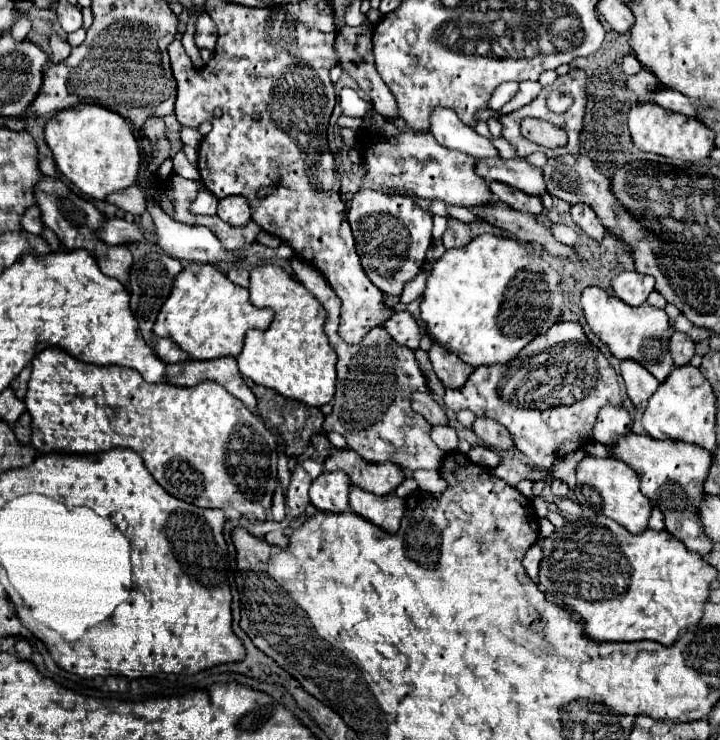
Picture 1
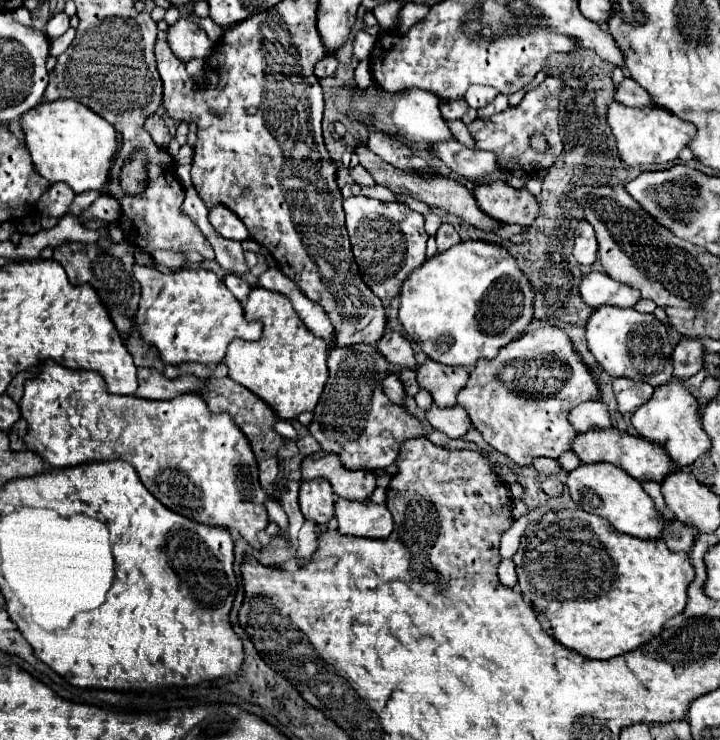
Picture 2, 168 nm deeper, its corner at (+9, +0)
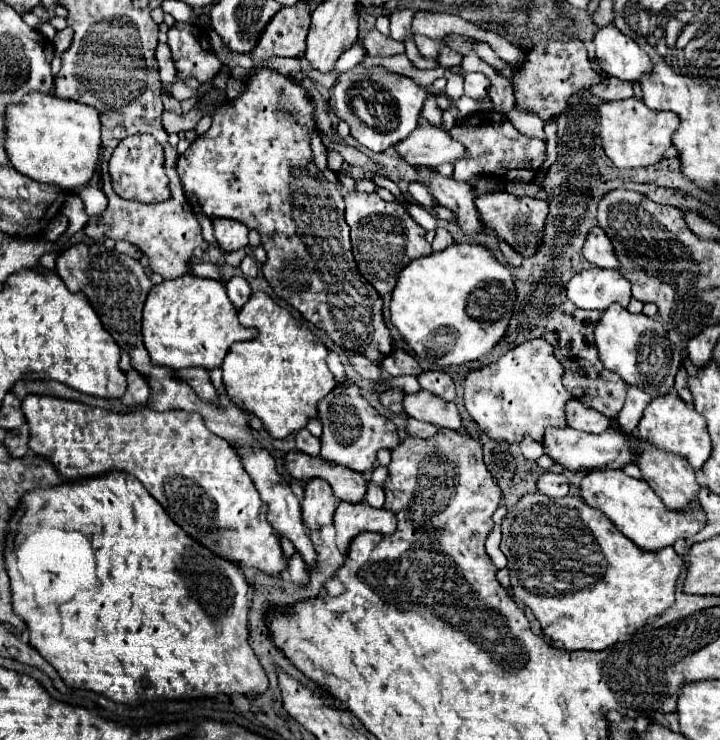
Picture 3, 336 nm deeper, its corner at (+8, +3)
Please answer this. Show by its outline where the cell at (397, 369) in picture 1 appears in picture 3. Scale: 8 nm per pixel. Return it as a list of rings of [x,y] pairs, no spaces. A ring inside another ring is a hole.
[[[339,382],[333,392],[329,392],[321,402],[319,402],[319,420],[323,424],[323,434],[321,434],[321,458],[329,462],[337,462],[341,466],[347,466],[355,472],[369,472],[375,468],[375,456],[379,450],[387,448],[393,450],[399,446],[399,434],[397,426],[381,416],[363,396],[361,388],[351,382]]]

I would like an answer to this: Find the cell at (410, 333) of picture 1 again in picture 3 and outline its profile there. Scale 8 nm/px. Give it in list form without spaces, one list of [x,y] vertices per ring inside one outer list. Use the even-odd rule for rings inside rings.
[[[395,348],[389,356],[385,356],[381,360],[381,368],[385,372],[389,372],[391,376],[403,376],[403,374],[413,374],[413,376],[419,376],[423,370],[417,362],[415,356],[411,356],[409,352],[401,350],[401,348]]]

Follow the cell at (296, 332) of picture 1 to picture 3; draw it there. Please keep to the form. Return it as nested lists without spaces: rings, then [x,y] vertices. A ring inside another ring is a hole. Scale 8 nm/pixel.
[[[265,292],[251,294],[249,302],[239,310],[239,322],[243,326],[257,328],[259,334],[255,340],[237,342],[229,348],[229,354],[225,356],[225,360],[221,364],[223,384],[227,386],[227,394],[235,402],[239,402],[239,406],[253,412],[257,418],[261,418],[263,426],[269,430],[269,434],[273,438],[285,438],[291,432],[305,428],[307,420],[317,416],[317,402],[321,398],[325,398],[325,394],[329,394],[329,390],[333,390],[333,384],[335,384],[335,378],[325,362],[325,358],[327,358],[325,344],[315,334],[313,334],[313,340],[311,340],[311,336],[305,336],[309,332],[309,328],[301,326],[301,322],[297,318],[293,318],[285,308],[281,308]]]

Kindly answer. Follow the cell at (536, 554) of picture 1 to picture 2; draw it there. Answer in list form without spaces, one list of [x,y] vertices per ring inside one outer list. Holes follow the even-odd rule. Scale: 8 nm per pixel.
[[[502,559],[498,567],[498,579],[504,587],[514,587],[516,585],[516,567],[512,559]]]

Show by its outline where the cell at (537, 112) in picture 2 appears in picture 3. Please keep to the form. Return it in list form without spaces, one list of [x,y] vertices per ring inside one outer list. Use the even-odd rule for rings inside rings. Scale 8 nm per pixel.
[[[485,110],[485,112],[475,112],[457,126],[449,130],[451,138],[459,140],[467,148],[467,156],[461,162],[455,162],[455,172],[453,178],[459,180],[471,180],[477,174],[495,174],[507,180],[523,180],[531,182],[545,162],[545,142],[541,138],[529,138],[521,134],[505,114],[495,112],[495,110]]]

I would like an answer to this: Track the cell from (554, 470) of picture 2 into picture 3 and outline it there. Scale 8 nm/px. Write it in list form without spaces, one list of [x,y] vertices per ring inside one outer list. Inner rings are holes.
[[[527,438],[525,442],[521,442],[521,452],[523,452],[523,456],[525,456],[527,460],[535,462],[537,458],[541,458],[541,456],[545,454],[545,448],[543,448],[543,444],[533,442],[531,438]]]

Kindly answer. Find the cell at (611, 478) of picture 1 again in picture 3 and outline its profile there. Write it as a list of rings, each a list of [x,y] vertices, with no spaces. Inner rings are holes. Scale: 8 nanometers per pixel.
[[[591,470],[581,480],[581,498],[601,510],[619,532],[623,532],[629,540],[633,540],[643,550],[659,550],[669,544],[675,544],[675,540],[683,538],[687,540],[701,528],[699,518],[687,518],[683,512],[667,510],[667,506],[653,494],[651,486],[645,480],[637,480],[627,476],[623,470]]]

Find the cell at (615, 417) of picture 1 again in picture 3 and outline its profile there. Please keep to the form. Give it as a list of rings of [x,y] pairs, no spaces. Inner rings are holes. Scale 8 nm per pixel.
[[[569,400],[565,406],[565,414],[567,414],[567,424],[575,430],[601,434],[603,430],[607,430],[611,426],[609,418],[605,418],[601,412],[581,404],[579,400]]]

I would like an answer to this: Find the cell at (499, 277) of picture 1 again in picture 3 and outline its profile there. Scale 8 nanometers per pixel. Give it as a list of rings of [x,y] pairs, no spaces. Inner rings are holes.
[[[469,242],[453,244],[445,252],[433,252],[429,256],[417,258],[401,270],[391,298],[391,322],[419,358],[431,362],[437,368],[461,366],[487,356],[507,334],[515,298],[517,286],[511,272],[495,258],[489,248]]]

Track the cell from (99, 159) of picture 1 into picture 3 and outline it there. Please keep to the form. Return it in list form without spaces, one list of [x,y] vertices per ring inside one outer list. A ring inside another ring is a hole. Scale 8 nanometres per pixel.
[[[29,92],[21,104],[9,106],[5,120],[5,150],[21,174],[63,190],[79,190],[83,184],[89,184],[101,154],[101,120],[93,106],[63,100],[53,94]]]

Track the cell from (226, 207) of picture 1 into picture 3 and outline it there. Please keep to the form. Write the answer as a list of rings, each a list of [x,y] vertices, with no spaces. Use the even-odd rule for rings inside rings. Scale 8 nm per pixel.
[[[215,218],[213,228],[215,228],[215,238],[223,250],[237,250],[237,248],[243,248],[249,244],[247,242],[249,230],[237,220]]]

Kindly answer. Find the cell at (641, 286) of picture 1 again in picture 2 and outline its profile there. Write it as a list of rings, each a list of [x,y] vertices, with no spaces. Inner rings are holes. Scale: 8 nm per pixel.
[[[588,273],[580,287],[580,297],[582,301],[592,307],[598,309],[600,305],[616,305],[616,307],[634,307],[634,303],[640,299],[640,293],[624,283],[612,281],[612,277],[608,277],[606,273]]]

